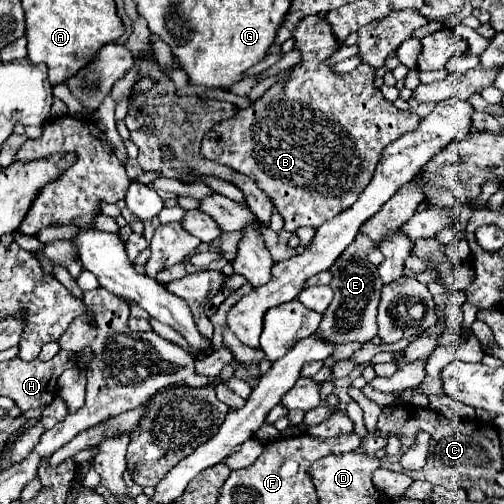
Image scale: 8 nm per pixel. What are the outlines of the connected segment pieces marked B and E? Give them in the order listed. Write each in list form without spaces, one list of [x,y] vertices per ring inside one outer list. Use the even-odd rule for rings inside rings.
[[[316,14],[300,20],[292,32],[292,38],[294,50],[300,52],[302,60],[290,70],[284,82],[278,80],[272,84],[256,102],[232,116],[232,120],[218,122],[216,128],[208,130],[202,140],[202,154],[208,160],[230,166],[232,170],[246,174],[256,182],[256,186],[274,202],[276,210],[282,214],[284,230],[290,232],[298,230],[300,226],[318,228],[326,220],[352,206],[372,180],[382,150],[420,124],[416,114],[398,110],[374,86],[376,68],[360,64],[348,74],[338,74],[330,64],[324,62],[324,56],[334,56],[338,50],[338,40],[330,30],[332,28],[324,16]]]
[[[356,236],[356,240],[338,256],[338,260],[332,264],[332,282],[330,288],[334,290],[334,300],[324,312],[322,324],[316,330],[316,334],[324,340],[330,340],[334,344],[338,342],[368,342],[376,336],[376,310],[380,302],[380,290],[382,280],[378,276],[378,270],[374,264],[368,262],[366,252],[372,248],[372,240],[366,236]]]

